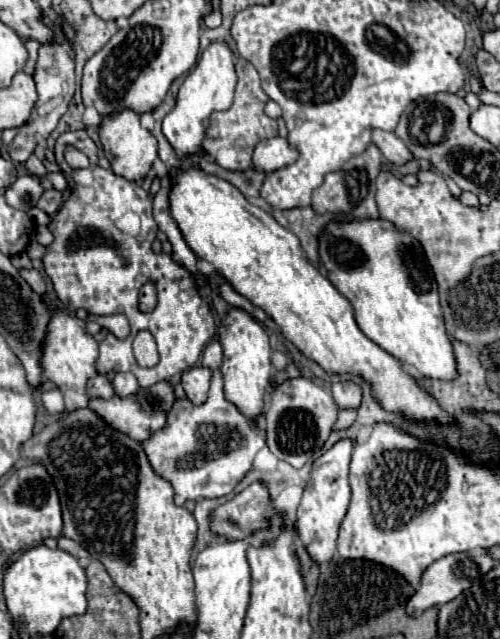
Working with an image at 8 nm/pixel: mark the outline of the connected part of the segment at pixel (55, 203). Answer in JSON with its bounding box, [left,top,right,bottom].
[37,188,61,216]

